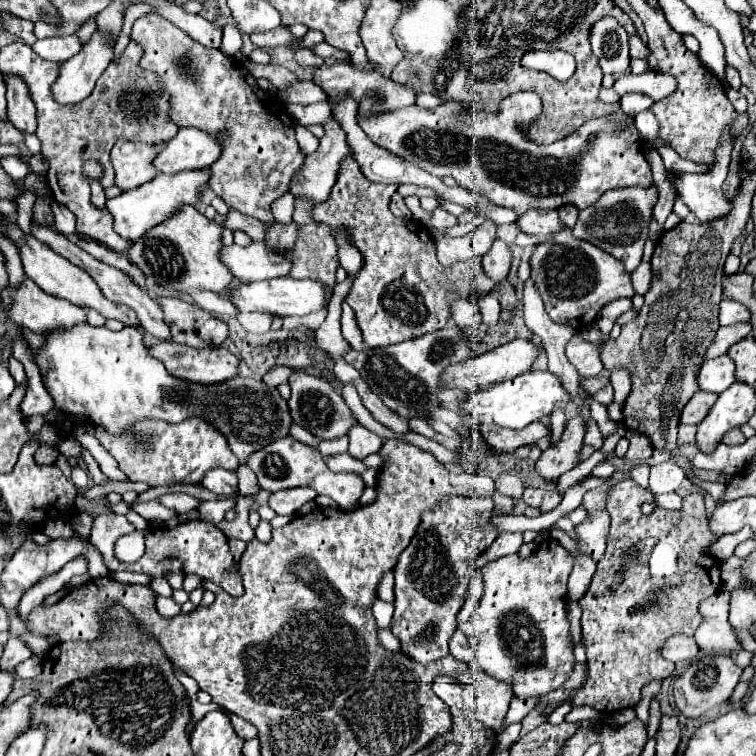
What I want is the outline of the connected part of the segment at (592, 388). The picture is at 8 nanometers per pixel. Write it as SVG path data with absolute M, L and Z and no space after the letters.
M601 372L601 374L597 374L597 376L591 378L579 377L579 383L590 394L599 392L603 386L607 386L607 382L609 382L609 374L607 374L607 372Z

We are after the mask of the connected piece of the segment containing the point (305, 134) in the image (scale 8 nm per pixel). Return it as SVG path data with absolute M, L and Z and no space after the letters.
M297 126L295 130L297 130L297 142L299 142L301 150L305 154L313 154L317 150L317 146L319 146L319 140L305 126Z

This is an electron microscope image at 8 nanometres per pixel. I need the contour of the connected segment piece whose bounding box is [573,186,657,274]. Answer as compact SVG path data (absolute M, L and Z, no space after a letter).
M625 188L625 190L611 190L599 198L597 204L579 212L579 220L573 228L573 234L581 240L595 244L597 248L609 252L617 260L625 264L625 270L631 274L643 256L643 244L647 240L647 224L651 210L657 202L657 188Z

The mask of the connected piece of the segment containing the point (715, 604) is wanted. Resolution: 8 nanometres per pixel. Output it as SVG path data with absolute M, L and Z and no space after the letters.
M725 590L703 600L699 612L703 614L703 622L695 632L695 640L701 652L737 654L743 650L743 644L739 642L735 628L727 620L729 596Z

